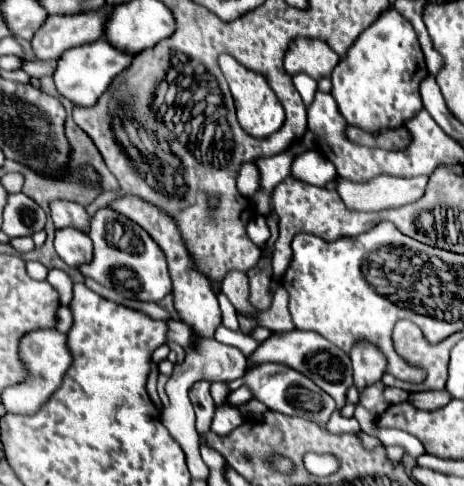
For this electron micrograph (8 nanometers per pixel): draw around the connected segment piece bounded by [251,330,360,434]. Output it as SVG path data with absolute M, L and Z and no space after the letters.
M291 330L291 332L275 332L271 338L261 342L261 346L255 350L253 358L255 364L263 362L281 362L289 364L291 368L297 368L301 374L309 376L319 388L323 388L329 396L337 400L337 412L333 412L325 428L333 434L343 434L343 432L353 432L357 434L360 431L359 422L355 417L347 418L341 416L341 408L347 402L347 390L353 386L353 370L349 364L349 354L339 350L335 344L319 336L317 332L307 332L307 330Z

